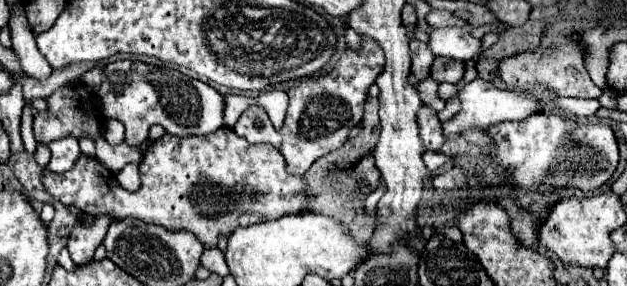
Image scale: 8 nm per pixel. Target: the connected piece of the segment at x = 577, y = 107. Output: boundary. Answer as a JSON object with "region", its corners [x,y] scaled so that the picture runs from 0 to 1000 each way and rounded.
{"region":[[[887,339],[882,350],[893,381],[900,381],[906,402],[915,409],[941,409],[957,381],[957,360],[947,353],[928,353],[928,346],[909,346],[909,339]]]}

